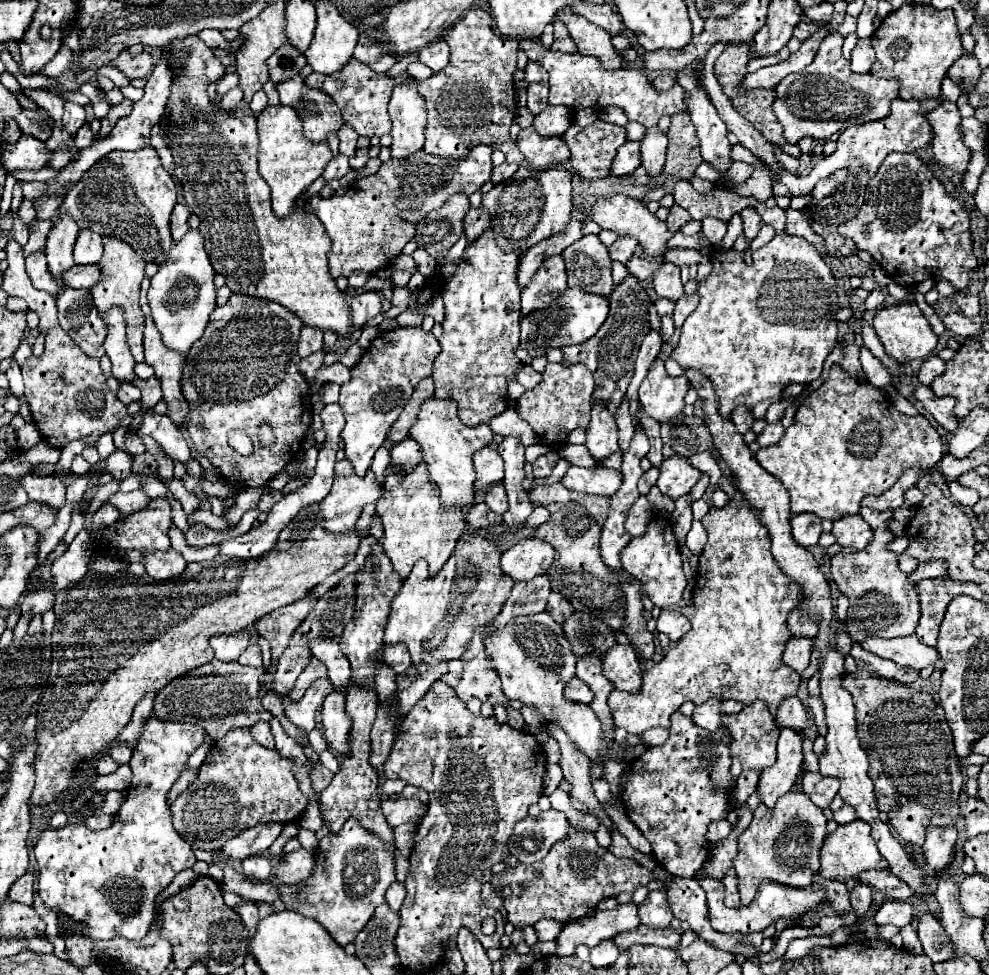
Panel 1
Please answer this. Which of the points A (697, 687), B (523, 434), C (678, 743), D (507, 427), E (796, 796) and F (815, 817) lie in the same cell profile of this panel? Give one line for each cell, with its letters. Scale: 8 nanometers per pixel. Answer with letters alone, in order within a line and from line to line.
A
B D
C
E F

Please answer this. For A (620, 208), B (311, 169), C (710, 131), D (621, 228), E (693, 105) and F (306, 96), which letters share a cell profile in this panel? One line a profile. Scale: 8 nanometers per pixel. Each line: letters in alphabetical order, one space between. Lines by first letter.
A D
B
C E
F

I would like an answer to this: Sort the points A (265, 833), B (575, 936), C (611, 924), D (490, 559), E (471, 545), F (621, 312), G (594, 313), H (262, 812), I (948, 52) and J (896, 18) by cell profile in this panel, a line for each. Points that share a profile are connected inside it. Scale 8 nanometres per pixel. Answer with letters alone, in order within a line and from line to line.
A
B C
D E
F
G
H
I J

